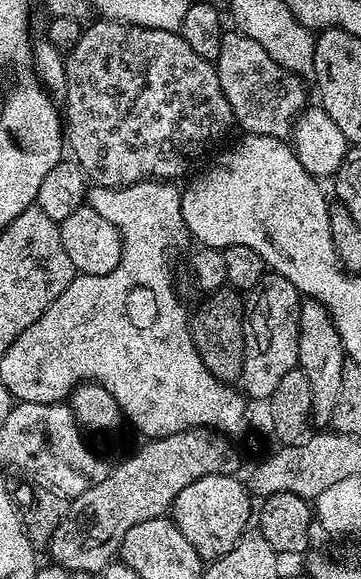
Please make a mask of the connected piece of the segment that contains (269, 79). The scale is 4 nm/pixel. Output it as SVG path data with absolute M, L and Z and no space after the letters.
M236 29L226 30L222 34L215 66L219 89L223 89L223 97L227 97L227 105L231 105L236 126L242 127L242 132L283 140L290 138L293 124L307 106L302 76L284 71L265 54L259 41L251 41L251 37Z

